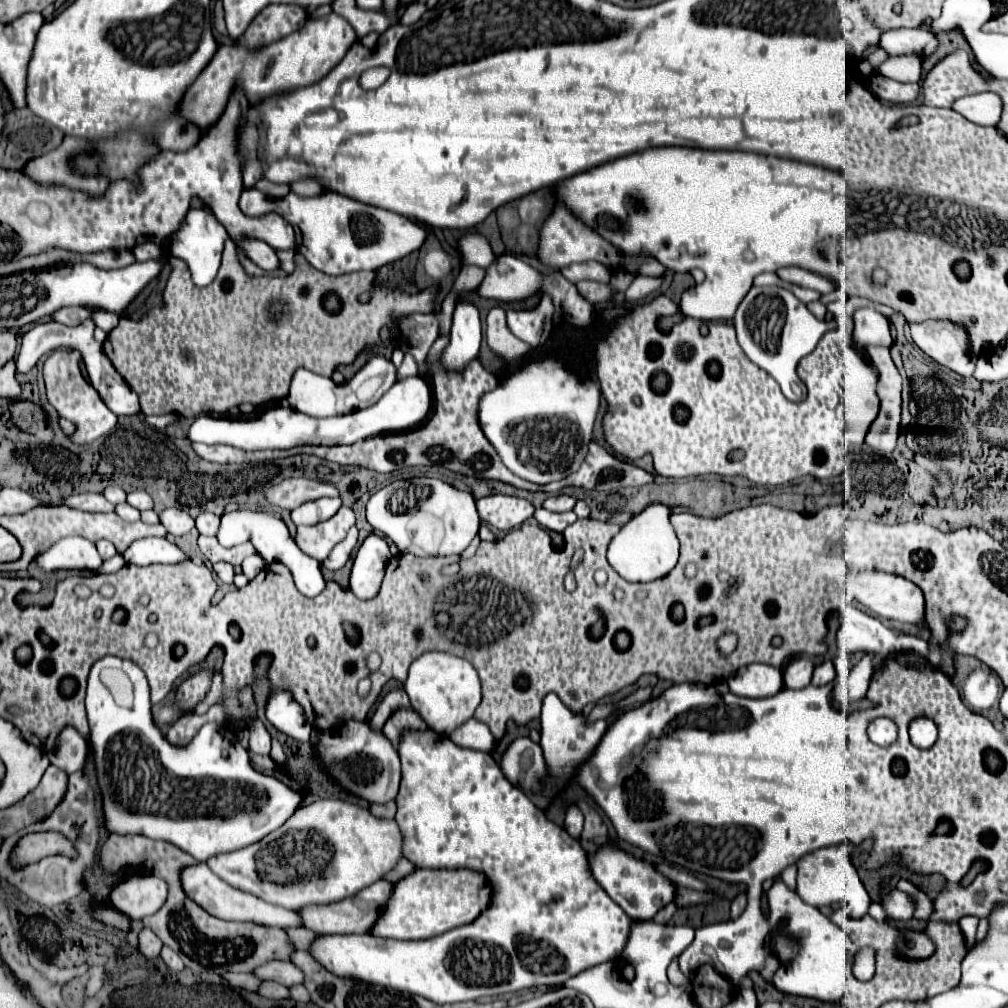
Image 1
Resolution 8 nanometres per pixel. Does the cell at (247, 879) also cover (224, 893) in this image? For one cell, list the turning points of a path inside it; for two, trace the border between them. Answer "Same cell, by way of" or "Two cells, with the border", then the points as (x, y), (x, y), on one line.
Two cells, with the border (206, 862), (210, 870), (218, 878), (230, 884), (230, 886), (258, 896), (258, 898), (270, 904), (297, 911)

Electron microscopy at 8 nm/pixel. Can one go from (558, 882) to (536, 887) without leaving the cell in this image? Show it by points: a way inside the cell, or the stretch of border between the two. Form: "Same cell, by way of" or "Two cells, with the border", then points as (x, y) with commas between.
Same cell, by way of (549, 881)

